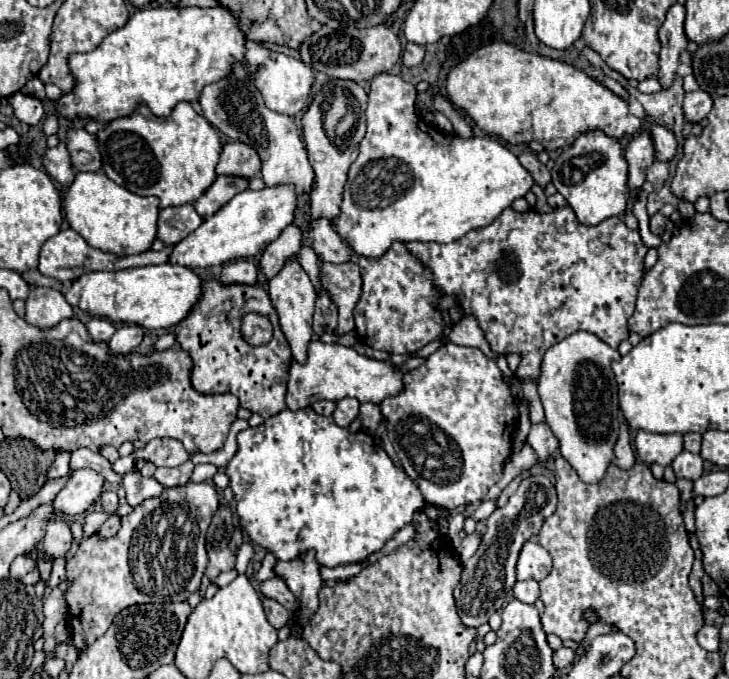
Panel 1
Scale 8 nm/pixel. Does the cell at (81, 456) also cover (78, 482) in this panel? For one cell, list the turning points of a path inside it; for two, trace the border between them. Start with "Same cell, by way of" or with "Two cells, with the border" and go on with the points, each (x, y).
Two cells, with the border (71, 470), (77, 470), (80, 468), (91, 468), (92, 470), (96, 470), (96, 472), (100, 472), (100, 474), (104, 476), (105, 483), (107, 485)

